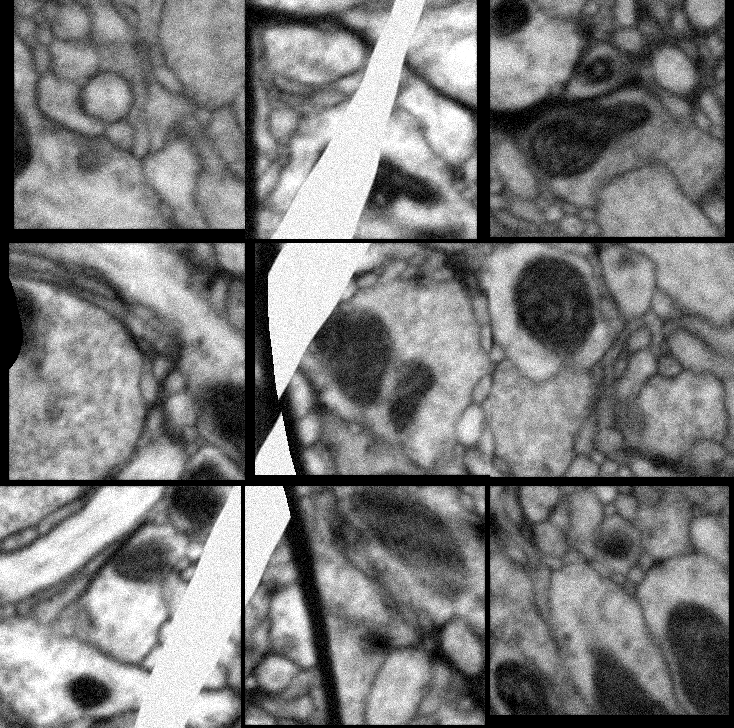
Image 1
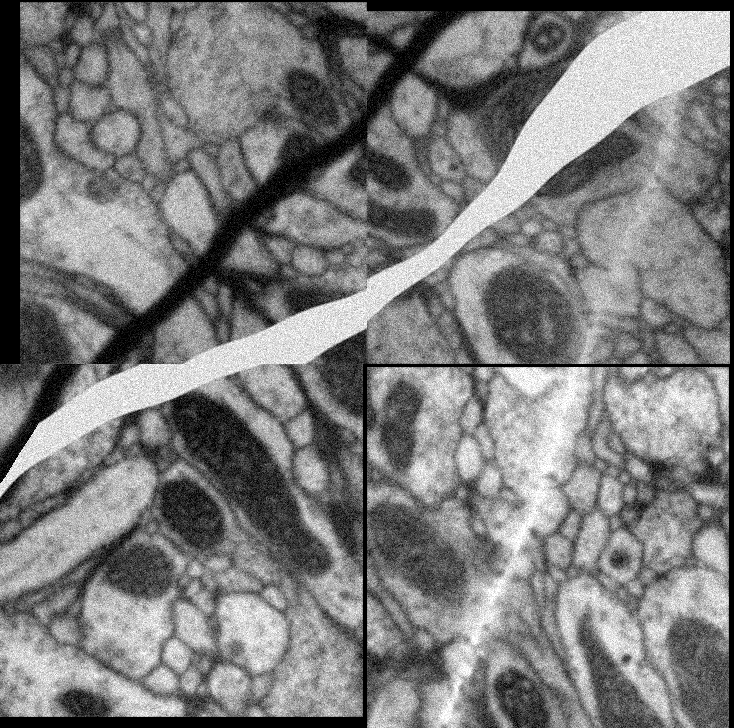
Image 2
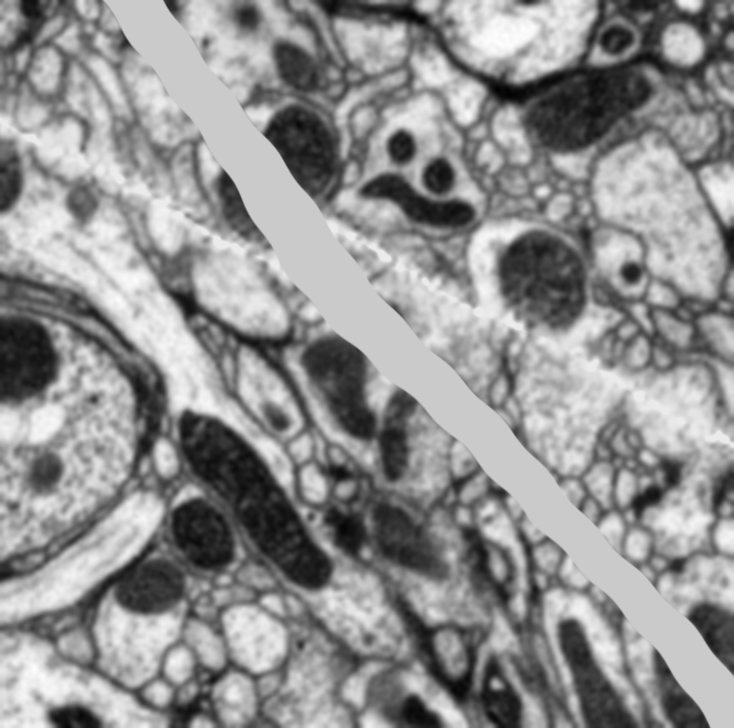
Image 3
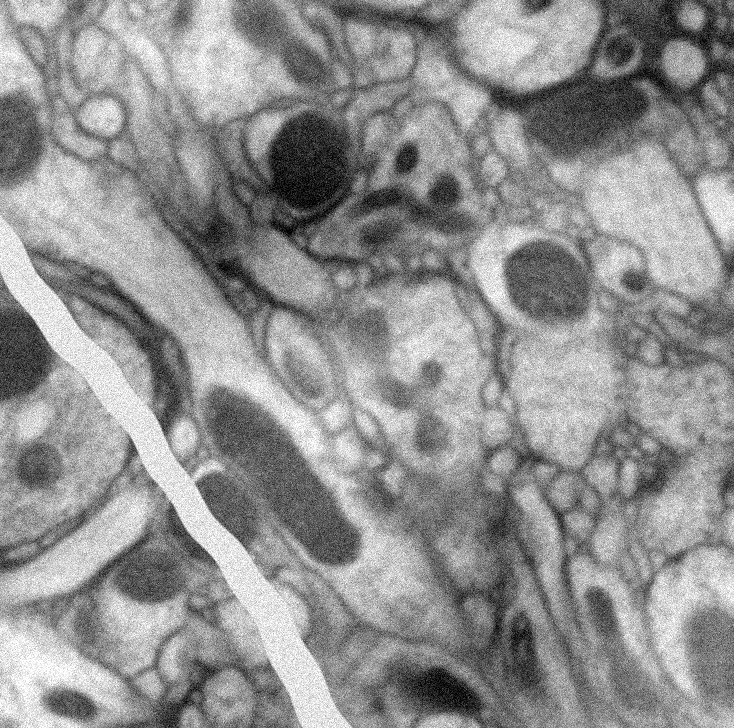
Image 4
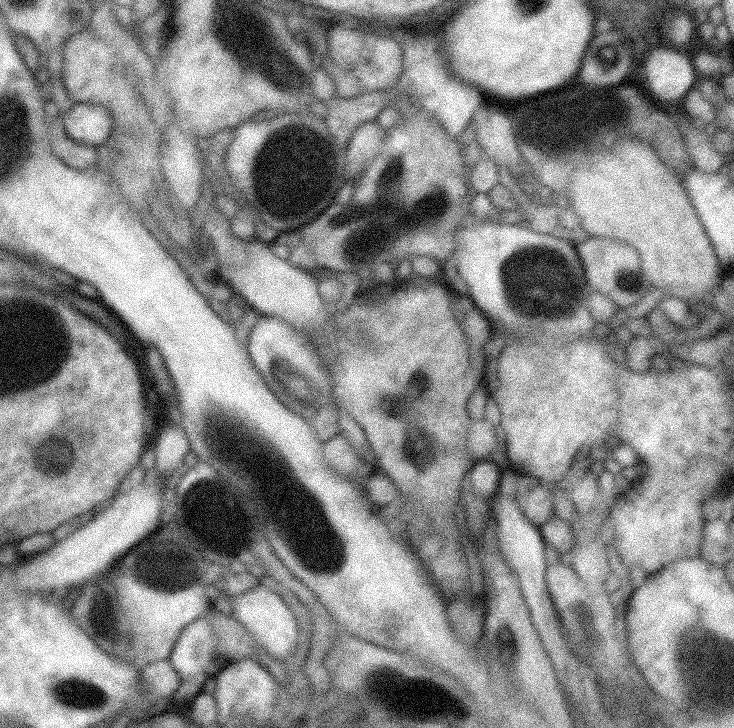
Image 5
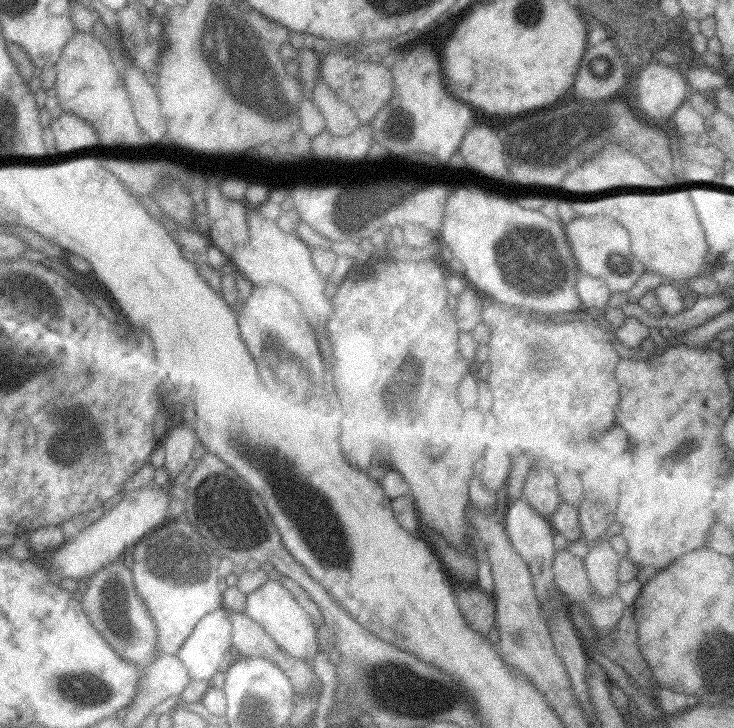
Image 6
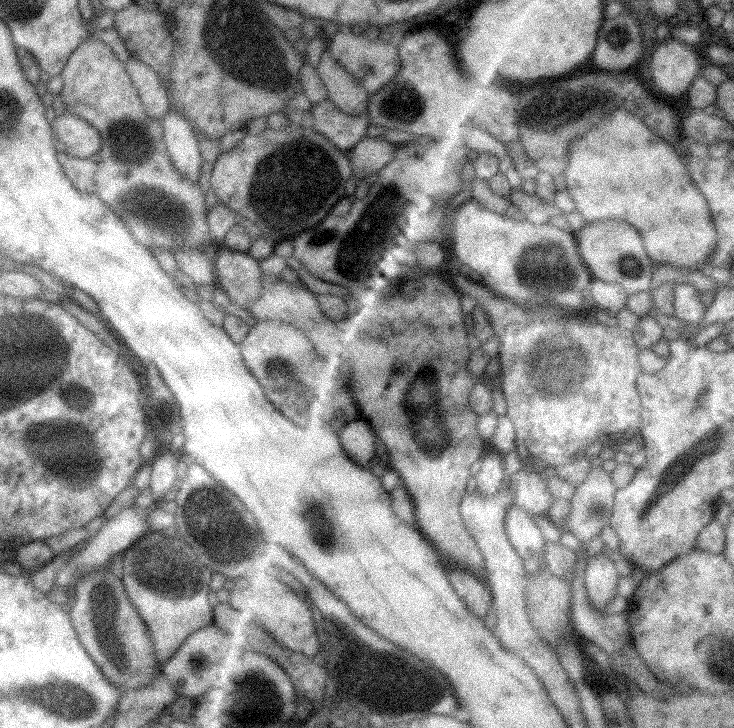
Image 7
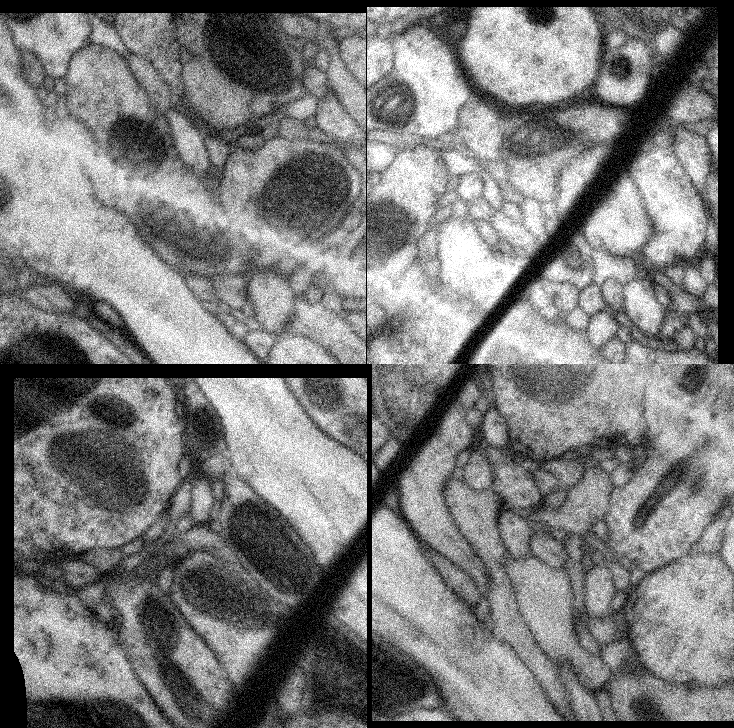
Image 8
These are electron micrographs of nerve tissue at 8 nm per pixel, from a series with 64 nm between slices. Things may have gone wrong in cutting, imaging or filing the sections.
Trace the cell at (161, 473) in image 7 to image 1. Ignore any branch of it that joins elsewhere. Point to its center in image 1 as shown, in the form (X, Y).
(182, 413)

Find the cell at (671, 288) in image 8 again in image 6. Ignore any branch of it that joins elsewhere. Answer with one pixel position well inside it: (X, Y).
(707, 307)

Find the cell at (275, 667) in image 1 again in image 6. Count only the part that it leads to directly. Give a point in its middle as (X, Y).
(260, 699)

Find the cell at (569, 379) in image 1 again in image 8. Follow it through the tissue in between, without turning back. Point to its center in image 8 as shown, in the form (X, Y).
(564, 375)

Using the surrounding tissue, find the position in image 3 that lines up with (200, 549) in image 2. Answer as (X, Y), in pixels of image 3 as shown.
(205, 563)

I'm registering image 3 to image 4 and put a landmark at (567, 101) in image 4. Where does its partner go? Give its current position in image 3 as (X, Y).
(567, 88)

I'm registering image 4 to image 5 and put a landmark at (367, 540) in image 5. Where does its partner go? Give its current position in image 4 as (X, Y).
(382, 531)

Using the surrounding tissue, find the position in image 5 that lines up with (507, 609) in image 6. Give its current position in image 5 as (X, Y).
(498, 613)

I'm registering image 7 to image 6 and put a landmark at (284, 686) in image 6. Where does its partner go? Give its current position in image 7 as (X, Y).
(280, 679)

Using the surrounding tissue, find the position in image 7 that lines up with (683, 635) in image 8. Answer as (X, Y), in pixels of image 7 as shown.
(687, 637)

